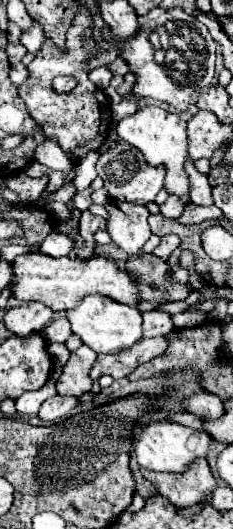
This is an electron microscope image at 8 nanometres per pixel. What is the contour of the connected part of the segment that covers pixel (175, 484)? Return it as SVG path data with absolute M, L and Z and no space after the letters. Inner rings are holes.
M206 459L194 461L186 473L154 473L150 469L140 469L142 477L150 481L160 495L170 499L176 507L192 507L206 501L206 495L216 489L216 481L210 473Z

